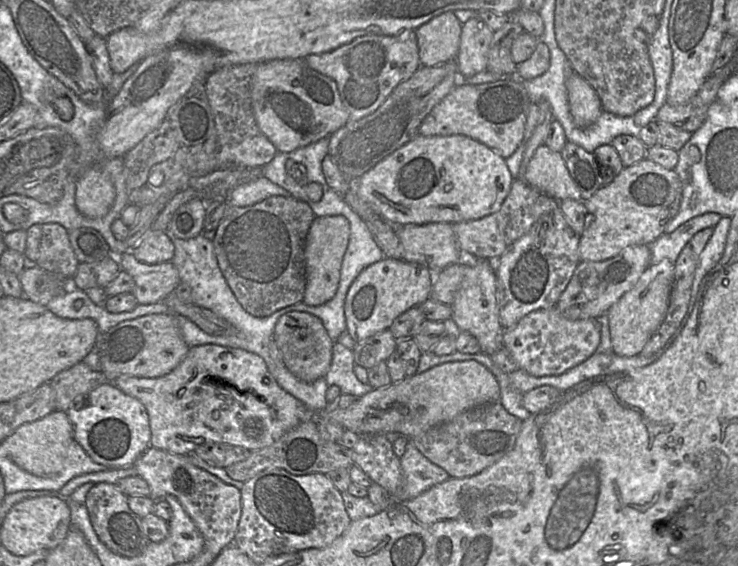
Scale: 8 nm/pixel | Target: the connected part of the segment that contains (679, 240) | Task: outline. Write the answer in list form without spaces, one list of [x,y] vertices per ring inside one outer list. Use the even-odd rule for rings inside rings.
[[[706,213],[690,219],[671,233],[662,234],[649,245],[651,264],[657,264],[662,260],[668,260],[674,264],[683,248],[695,234],[706,228],[714,228],[721,217],[717,213]]]

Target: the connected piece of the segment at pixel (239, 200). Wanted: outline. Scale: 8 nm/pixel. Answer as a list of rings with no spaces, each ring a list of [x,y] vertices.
[[[261,176],[231,189],[228,192],[227,202],[235,206],[244,207],[276,195],[291,196],[286,189]]]

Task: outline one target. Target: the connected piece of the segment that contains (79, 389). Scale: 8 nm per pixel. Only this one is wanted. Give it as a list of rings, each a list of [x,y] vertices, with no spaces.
[[[83,361],[57,373],[49,381],[55,392],[56,410],[67,411],[76,397],[88,393],[105,381],[99,368],[92,368]]]

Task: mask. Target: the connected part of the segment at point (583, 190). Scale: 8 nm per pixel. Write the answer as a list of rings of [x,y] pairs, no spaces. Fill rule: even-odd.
[[[566,142],[561,154],[582,201],[589,200],[602,187],[594,154],[572,142]]]

